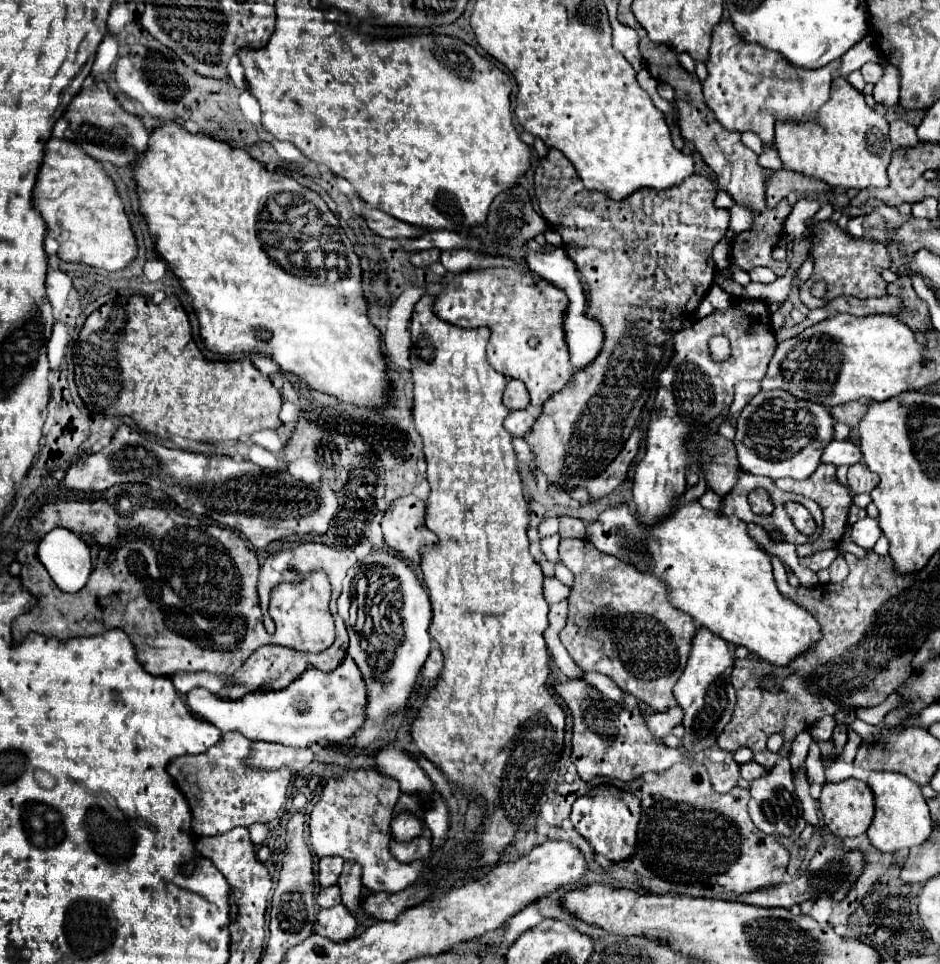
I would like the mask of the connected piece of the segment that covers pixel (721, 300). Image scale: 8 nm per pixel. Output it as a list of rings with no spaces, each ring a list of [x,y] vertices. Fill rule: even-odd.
[[[711,285],[705,299],[713,305],[715,311],[723,311],[723,309],[729,309],[729,305],[735,303],[735,297],[731,297],[729,293],[725,293],[719,285]]]

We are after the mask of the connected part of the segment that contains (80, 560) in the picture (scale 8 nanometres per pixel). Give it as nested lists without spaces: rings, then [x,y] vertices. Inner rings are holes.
[[[57,527],[43,535],[37,547],[37,559],[63,593],[77,593],[83,589],[91,573],[89,547],[69,529]]]

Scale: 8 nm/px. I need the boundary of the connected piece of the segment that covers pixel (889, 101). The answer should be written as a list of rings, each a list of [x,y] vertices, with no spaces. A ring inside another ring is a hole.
[[[887,65],[883,77],[875,83],[873,99],[885,107],[897,105],[897,101],[899,101],[899,71],[893,65]]]

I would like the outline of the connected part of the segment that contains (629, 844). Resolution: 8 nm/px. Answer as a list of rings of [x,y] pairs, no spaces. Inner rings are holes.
[[[599,785],[591,789],[587,795],[579,797],[573,803],[571,823],[579,835],[583,835],[593,851],[613,863],[625,861],[633,857],[633,849],[637,845],[637,825],[641,817],[639,799],[633,793],[625,793],[613,785]]]

